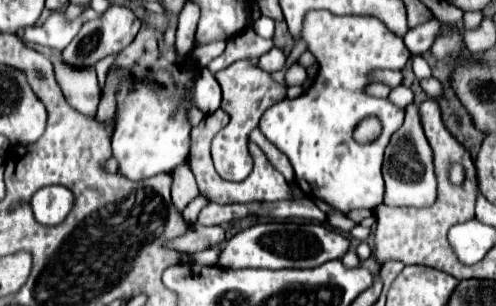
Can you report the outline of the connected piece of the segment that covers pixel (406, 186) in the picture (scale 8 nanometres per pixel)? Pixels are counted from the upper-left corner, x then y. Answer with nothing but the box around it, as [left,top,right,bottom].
[382,103,436,207]

